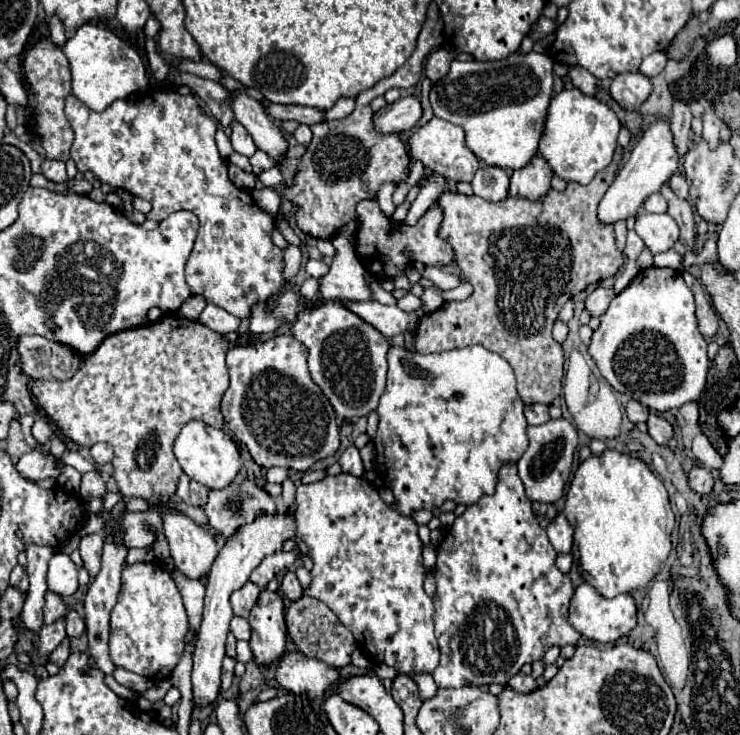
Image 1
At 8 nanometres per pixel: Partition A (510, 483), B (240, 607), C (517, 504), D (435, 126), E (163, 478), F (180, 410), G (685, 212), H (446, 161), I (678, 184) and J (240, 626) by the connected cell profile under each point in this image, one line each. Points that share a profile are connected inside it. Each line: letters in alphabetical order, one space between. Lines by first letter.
A C
B
D H
E F
G
I
J

